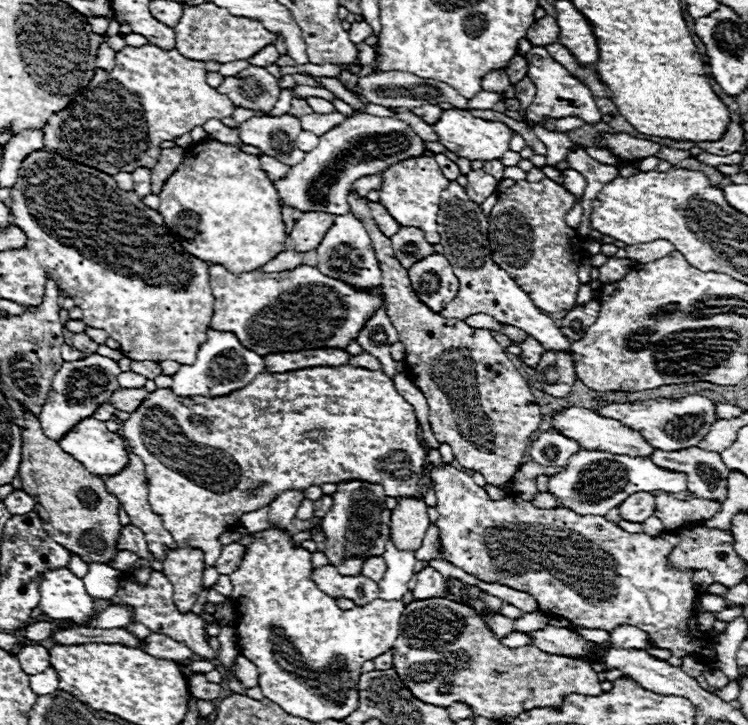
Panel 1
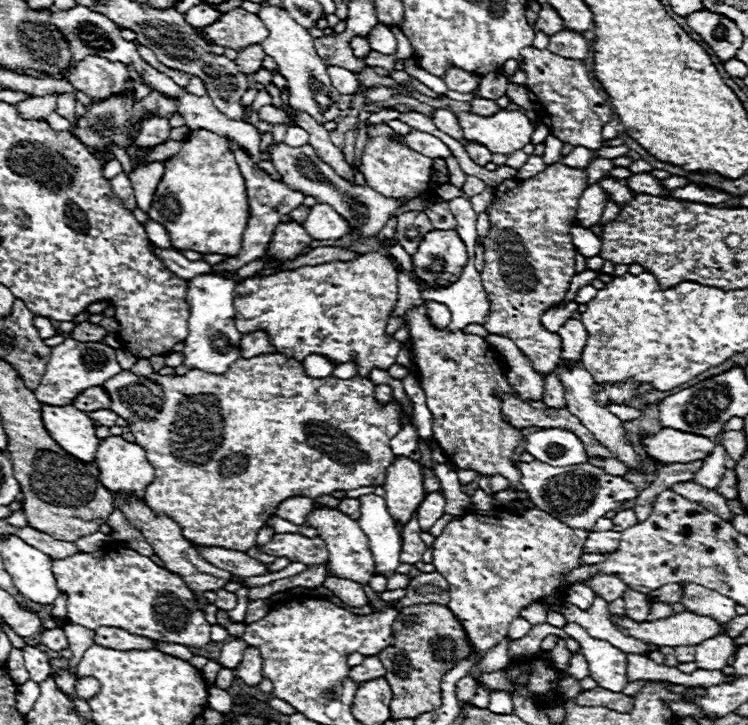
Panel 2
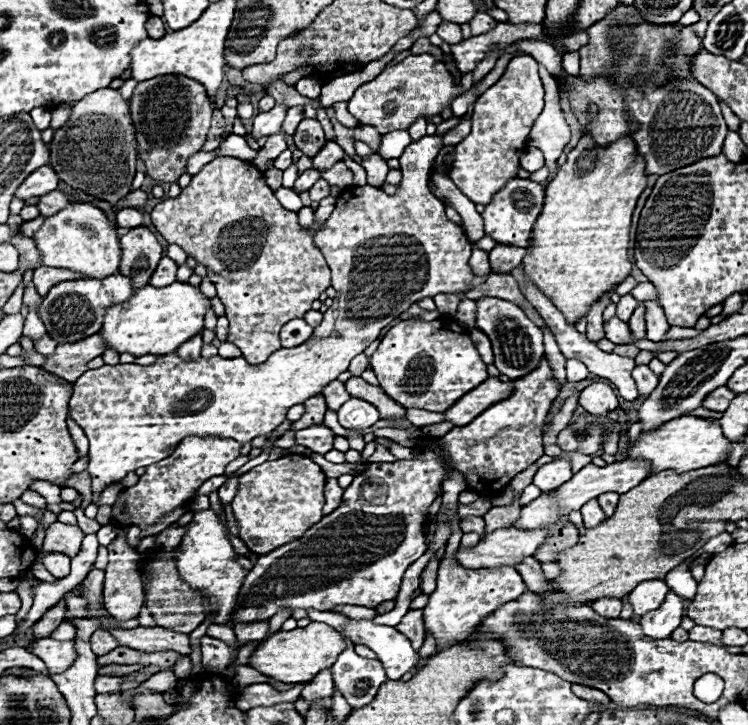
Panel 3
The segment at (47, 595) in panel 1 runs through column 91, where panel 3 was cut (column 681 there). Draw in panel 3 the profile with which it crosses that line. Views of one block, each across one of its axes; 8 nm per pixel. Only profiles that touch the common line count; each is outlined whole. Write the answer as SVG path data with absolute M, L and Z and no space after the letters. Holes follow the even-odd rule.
M670 590L660 608L642 616L640 624L644 634L650 638L670 638L670 634L680 626L684 610L684 598Z

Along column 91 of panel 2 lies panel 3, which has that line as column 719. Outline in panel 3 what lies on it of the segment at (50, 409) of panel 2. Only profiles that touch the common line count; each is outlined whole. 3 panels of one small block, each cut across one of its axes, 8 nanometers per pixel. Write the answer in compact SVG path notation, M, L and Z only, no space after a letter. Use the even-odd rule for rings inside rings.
M682 416L674 418L674 422L666 422L666 426L660 426L658 430L654 430L654 434L646 434L646 438L640 436L632 446L630 456L646 458L652 464L652 474L662 470L678 470L680 474L724 462L732 450L730 444L732 442L722 434L720 420Z

